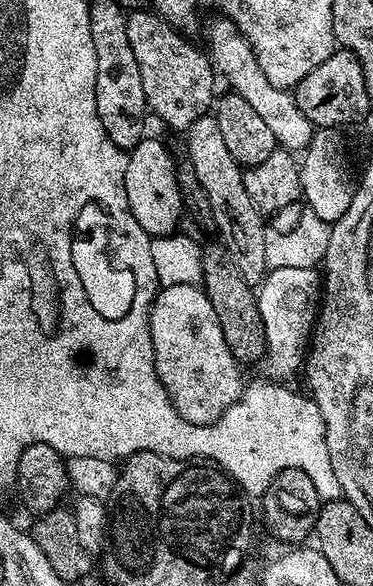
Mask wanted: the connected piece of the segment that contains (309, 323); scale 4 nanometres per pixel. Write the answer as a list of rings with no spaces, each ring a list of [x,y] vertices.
[[[293,267],[281,269],[281,294],[289,298],[289,314],[269,314],[265,320],[264,377],[269,380],[289,380],[293,373],[302,369],[313,337],[314,319],[321,305],[323,278],[314,268]]]

